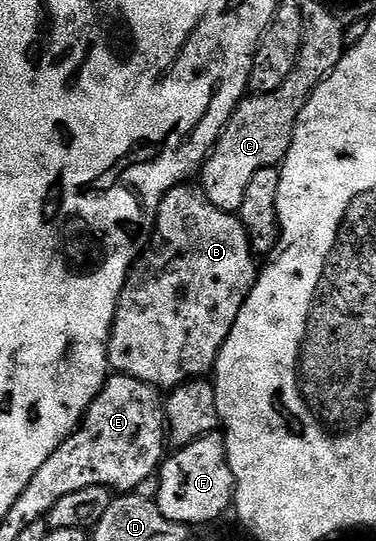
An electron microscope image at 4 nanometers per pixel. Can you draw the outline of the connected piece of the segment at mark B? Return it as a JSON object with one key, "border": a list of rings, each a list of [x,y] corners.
{"border":[[[189,186],[172,187],[163,197],[163,201],[159,205],[157,223],[154,225],[152,236],[148,240],[148,243],[150,242],[149,248],[146,251],[144,248],[136,256],[134,265],[129,271],[129,280],[125,282],[125,288],[117,306],[117,316],[113,322],[113,332],[109,335],[110,368],[114,372],[142,379],[143,382],[150,383],[152,387],[158,389],[172,389],[180,385],[180,383],[188,383],[190,379],[208,376],[216,368],[219,353],[235,325],[235,317],[239,317],[239,309],[243,309],[251,289],[257,284],[259,274],[258,256],[254,252],[252,243],[249,242],[249,234],[241,223],[240,218],[232,211],[224,211],[216,207],[200,186]]]}

